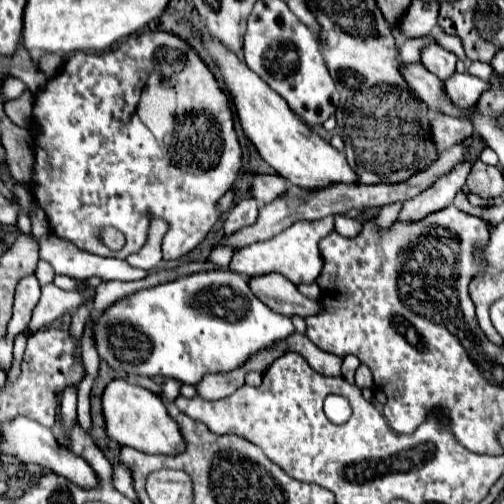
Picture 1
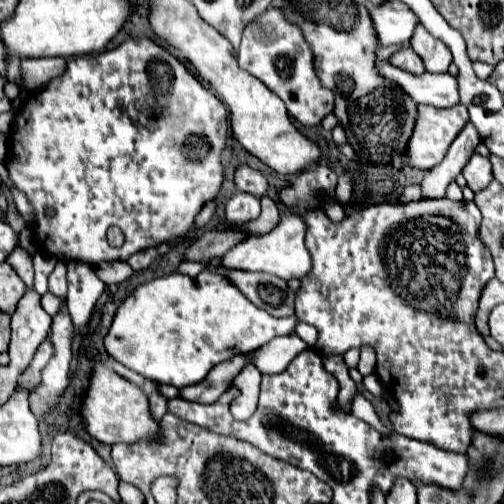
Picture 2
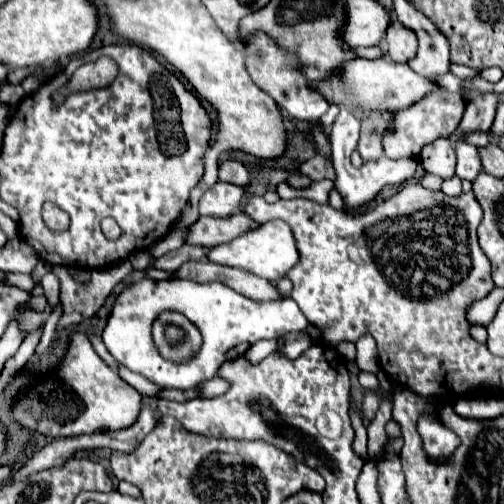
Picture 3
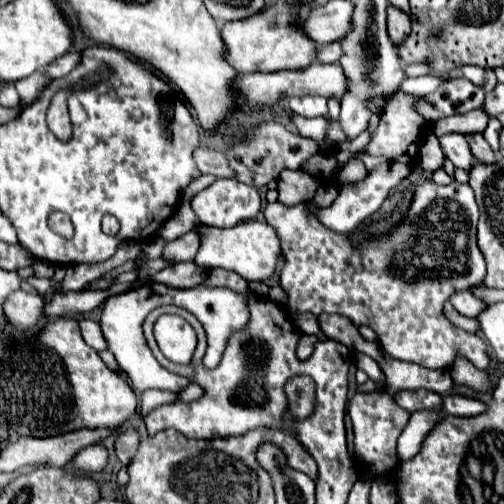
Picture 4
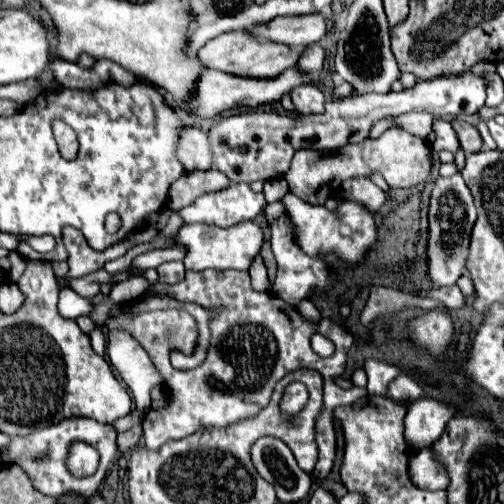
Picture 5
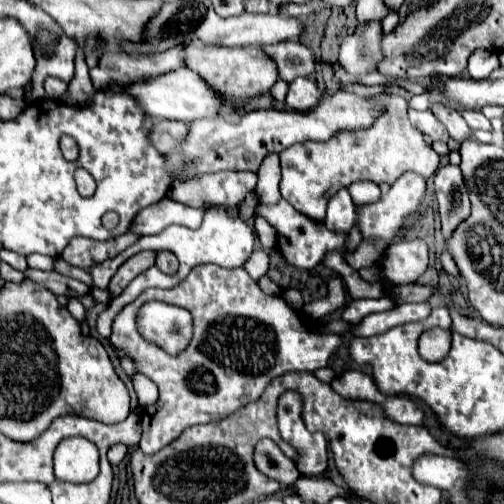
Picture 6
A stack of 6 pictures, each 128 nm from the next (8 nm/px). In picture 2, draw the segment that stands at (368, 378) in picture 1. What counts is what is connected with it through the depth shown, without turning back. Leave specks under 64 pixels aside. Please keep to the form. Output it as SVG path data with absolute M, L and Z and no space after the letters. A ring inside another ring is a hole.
M362 346L362 356L360 356L360 364L358 364L358 372L362 376L368 376L368 374L374 374L374 366L376 366L376 354L370 346Z

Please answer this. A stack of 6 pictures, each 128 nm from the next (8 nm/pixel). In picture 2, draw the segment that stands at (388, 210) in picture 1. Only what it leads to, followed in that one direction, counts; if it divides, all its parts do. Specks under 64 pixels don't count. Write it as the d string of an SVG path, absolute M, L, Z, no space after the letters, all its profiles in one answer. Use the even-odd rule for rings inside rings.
M410 184L410 186L406 186L402 190L402 194L396 198L396 202L402 204L402 200L404 202L412 202L412 200L418 200L418 198L420 198L420 186L418 184Z

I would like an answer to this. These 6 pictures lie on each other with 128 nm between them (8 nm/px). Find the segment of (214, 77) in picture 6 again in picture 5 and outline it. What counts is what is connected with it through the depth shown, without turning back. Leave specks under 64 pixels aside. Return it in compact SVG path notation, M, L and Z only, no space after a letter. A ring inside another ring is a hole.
M248 30L224 32L224 34L208 40L200 48L198 56L206 68L222 70L222 72L236 74L236 76L256 76L256 78L278 76L280 72L296 66L296 62L298 62L298 52L294 52L290 46L276 44L276 42L258 42Z

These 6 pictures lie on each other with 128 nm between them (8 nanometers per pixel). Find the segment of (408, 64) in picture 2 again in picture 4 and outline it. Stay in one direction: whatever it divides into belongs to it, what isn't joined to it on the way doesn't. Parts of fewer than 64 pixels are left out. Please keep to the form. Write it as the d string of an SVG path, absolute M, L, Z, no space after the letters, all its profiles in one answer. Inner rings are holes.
M388 6L388 36L392 44L400 46L408 38L410 32L412 32L412 24L410 24L408 14L398 12L398 8Z

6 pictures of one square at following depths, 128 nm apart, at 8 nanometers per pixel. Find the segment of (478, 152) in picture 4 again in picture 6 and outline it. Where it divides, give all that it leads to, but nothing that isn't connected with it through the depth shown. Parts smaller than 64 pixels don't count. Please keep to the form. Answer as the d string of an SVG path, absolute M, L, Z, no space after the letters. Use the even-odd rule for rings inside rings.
M434 104L434 106L432 106L432 112L434 112L434 116L448 128L450 136L452 136L456 142L462 144L464 140L470 140L470 138L472 138L472 132L470 132L466 120L462 118L462 114L460 114L458 110L454 110L454 108L446 106L446 104Z

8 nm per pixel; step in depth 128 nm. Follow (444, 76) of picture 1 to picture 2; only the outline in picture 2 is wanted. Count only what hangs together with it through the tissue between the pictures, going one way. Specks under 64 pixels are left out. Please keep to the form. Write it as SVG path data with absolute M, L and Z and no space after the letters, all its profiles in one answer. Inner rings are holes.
M422 24L416 26L416 36L412 36L410 46L422 58L428 72L448 70L452 62L452 54L448 52L448 48L444 48L444 44L440 44L440 40L436 40L434 36L428 36L428 30L424 30Z

